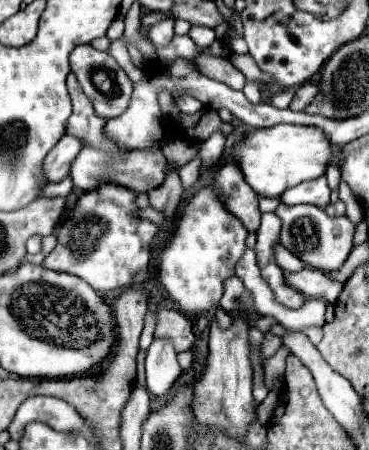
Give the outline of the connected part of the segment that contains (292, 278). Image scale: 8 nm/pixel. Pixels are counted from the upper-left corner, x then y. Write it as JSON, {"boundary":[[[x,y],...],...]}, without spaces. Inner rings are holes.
{"boundary":[[[304,267],[298,273],[284,273],[286,283],[294,287],[296,291],[304,293],[306,297],[316,297],[316,299],[326,299],[328,303],[336,303],[342,283],[334,281],[328,273]]]}

